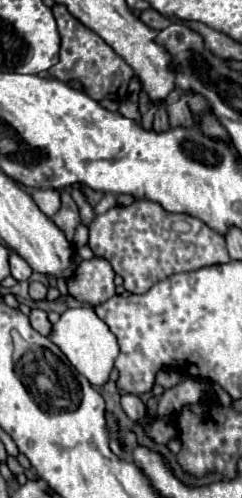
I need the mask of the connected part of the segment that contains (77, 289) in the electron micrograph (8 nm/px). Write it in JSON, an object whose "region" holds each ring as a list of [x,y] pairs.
{"region":[[[93,257],[77,265],[75,273],[67,279],[67,291],[77,301],[97,307],[115,295],[113,277],[111,265],[105,259]]]}

